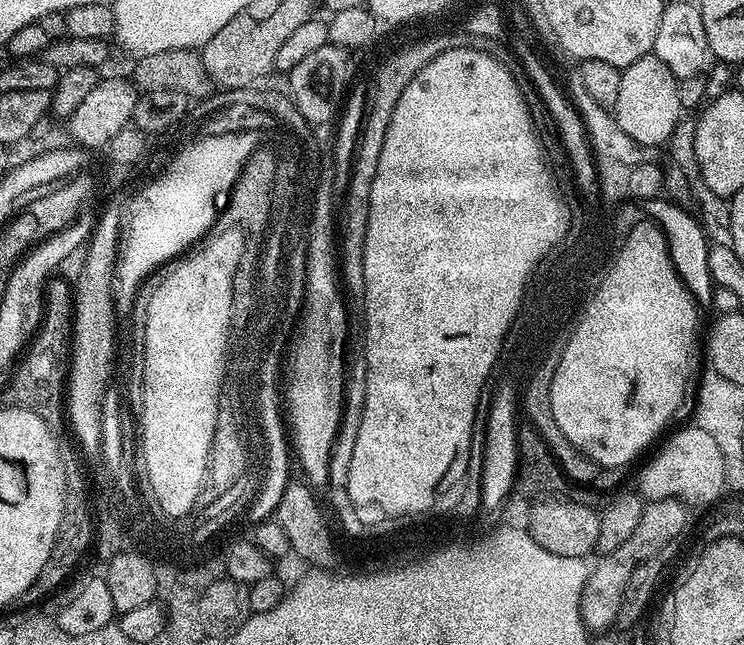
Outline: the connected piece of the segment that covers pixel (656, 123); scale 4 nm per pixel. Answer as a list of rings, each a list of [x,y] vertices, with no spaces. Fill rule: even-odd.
[[[649,54],[623,69],[618,82],[618,102],[614,106],[614,115],[618,126],[622,126],[622,130],[634,138],[634,142],[649,146],[667,145],[682,119],[678,81],[674,74],[670,74],[670,66],[666,66],[666,62],[659,60],[655,54]]]

